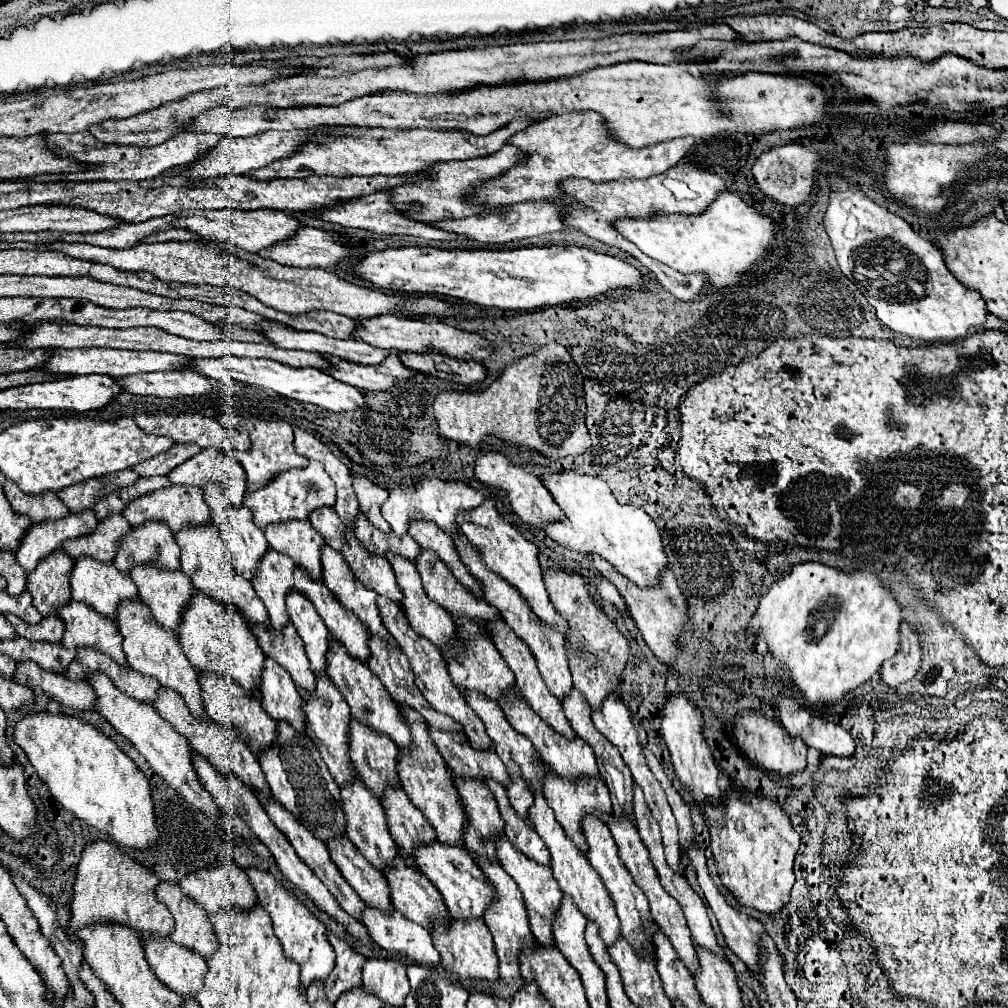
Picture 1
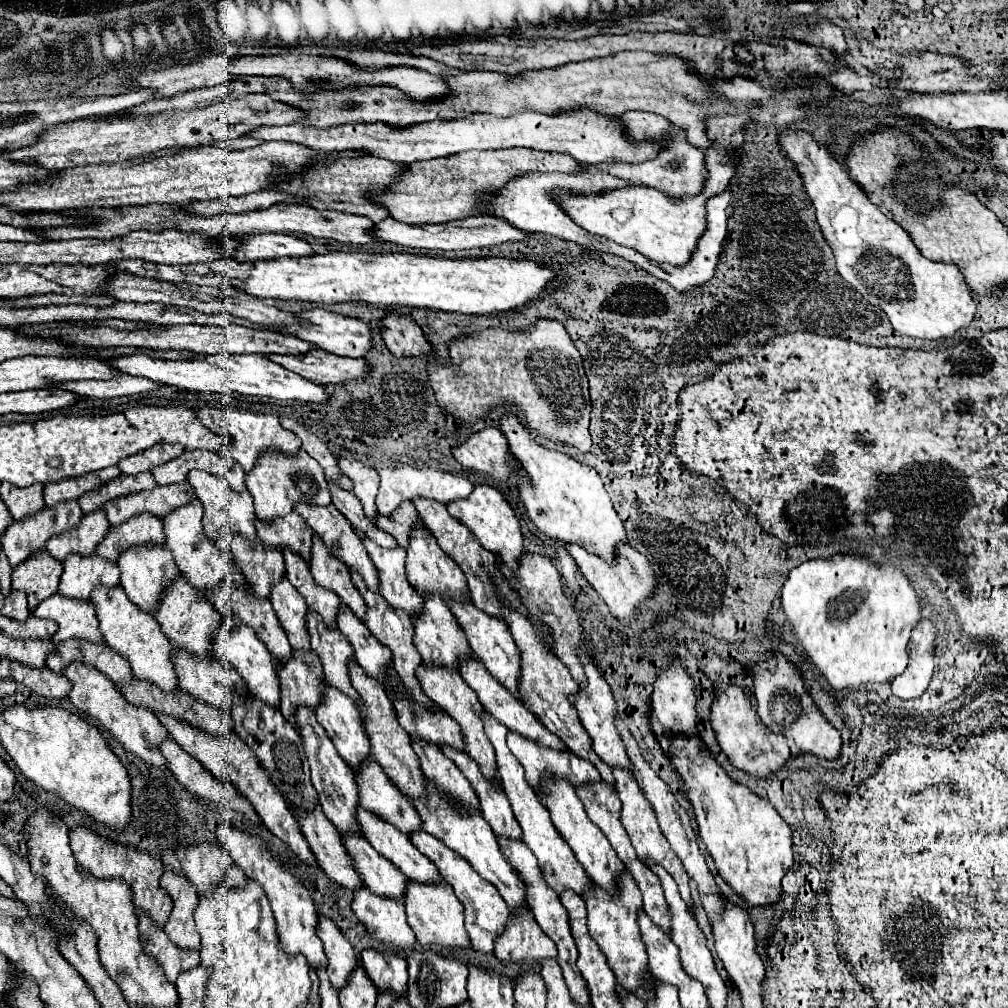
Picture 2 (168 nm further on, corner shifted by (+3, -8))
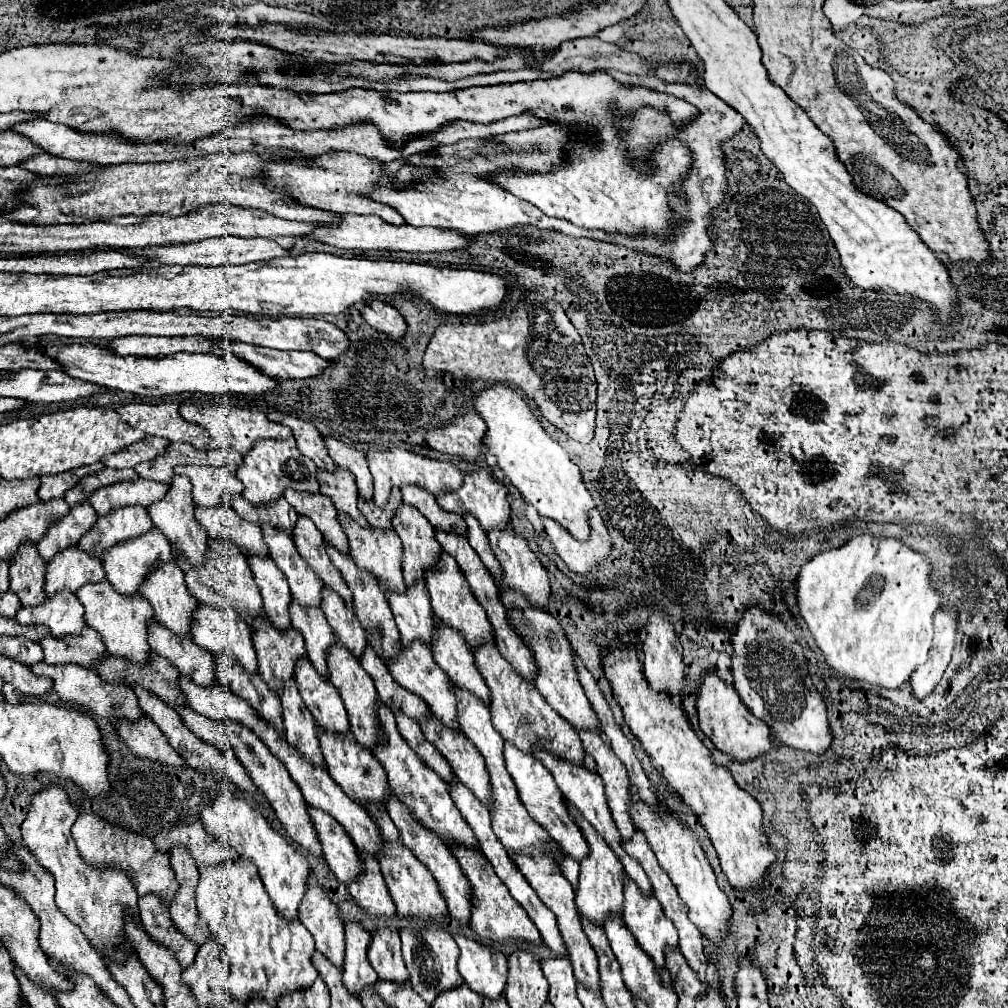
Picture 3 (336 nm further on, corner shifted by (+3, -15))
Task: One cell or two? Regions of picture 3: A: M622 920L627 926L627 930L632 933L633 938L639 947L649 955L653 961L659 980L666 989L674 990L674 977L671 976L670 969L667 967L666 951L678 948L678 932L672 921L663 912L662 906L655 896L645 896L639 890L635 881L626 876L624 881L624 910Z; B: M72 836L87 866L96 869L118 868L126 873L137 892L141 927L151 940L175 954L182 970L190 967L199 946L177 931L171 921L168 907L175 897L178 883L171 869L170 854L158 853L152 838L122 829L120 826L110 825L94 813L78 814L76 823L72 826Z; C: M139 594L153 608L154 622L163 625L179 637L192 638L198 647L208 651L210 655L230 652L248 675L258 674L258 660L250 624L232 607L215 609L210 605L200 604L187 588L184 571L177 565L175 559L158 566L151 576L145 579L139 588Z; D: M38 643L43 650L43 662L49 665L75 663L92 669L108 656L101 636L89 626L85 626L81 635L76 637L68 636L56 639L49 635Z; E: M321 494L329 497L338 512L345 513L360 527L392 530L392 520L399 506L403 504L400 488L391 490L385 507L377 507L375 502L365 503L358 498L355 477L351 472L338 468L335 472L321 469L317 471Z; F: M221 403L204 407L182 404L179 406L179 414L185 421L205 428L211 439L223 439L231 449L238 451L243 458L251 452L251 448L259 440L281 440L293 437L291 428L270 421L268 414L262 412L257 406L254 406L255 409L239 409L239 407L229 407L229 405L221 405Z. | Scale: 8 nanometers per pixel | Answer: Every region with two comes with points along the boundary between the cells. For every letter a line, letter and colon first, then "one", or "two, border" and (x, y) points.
A: one
B: two, border (138, 897), (148, 893), (154, 894), (167, 907)
C: two, border (199, 603), (192, 613), (191, 637)
D: one
E: two, border (358, 498), (358, 511), (370, 527)
F: one

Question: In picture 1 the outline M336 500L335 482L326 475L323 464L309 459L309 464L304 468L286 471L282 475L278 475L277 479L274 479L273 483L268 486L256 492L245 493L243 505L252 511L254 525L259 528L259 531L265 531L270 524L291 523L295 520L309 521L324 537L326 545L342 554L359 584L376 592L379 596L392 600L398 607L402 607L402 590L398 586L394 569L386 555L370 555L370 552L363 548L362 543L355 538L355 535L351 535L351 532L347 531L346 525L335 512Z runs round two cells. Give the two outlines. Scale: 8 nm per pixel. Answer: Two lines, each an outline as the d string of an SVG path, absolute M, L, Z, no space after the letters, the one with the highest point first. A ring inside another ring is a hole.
M309 459L309 464L304 468L295 468L278 475L273 483L257 490L245 493L243 505L250 508L255 527L259 531L265 531L270 524L291 523L295 520L300 522L309 521L314 511L321 508L334 508L337 500L335 482L326 475L323 464L317 460Z
M321 508L314 511L313 515L309 517L309 523L324 537L327 546L331 546L342 554L354 577L358 579L359 584L362 584L368 590L376 592L379 596L392 600L398 607L402 607L402 590L398 586L394 569L388 562L386 555L370 555L370 552L363 548L362 543L355 538L355 535L351 535L351 532L347 531L346 525L338 517L335 508Z

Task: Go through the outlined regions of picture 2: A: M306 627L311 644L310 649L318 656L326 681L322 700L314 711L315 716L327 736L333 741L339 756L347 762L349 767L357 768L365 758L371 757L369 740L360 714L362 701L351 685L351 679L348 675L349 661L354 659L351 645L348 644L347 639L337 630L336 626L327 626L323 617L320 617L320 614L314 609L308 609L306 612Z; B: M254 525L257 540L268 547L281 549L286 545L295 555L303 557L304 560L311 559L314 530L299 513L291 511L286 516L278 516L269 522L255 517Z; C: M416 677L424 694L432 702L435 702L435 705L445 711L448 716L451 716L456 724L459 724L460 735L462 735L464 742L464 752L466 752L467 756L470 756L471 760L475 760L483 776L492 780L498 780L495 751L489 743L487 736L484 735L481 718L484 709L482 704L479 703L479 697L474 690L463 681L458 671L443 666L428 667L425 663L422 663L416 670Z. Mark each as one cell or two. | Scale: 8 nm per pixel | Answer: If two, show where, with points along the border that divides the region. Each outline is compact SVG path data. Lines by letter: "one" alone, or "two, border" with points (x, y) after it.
A: two, border (326, 683), (342, 691), (359, 709)
B: one
C: one

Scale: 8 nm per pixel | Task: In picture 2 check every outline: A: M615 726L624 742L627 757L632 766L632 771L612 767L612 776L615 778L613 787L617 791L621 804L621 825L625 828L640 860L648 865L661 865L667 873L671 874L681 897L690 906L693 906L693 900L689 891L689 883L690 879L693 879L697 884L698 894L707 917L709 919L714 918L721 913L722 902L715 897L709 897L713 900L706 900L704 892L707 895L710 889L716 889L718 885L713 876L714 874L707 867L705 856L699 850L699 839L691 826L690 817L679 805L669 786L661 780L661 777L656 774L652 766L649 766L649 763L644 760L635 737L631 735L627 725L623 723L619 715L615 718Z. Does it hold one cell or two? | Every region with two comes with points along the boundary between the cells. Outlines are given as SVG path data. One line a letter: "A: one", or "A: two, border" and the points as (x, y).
A: two, border (632, 771), (638, 780), (642, 794), (654, 811), (658, 826), (690, 878)

